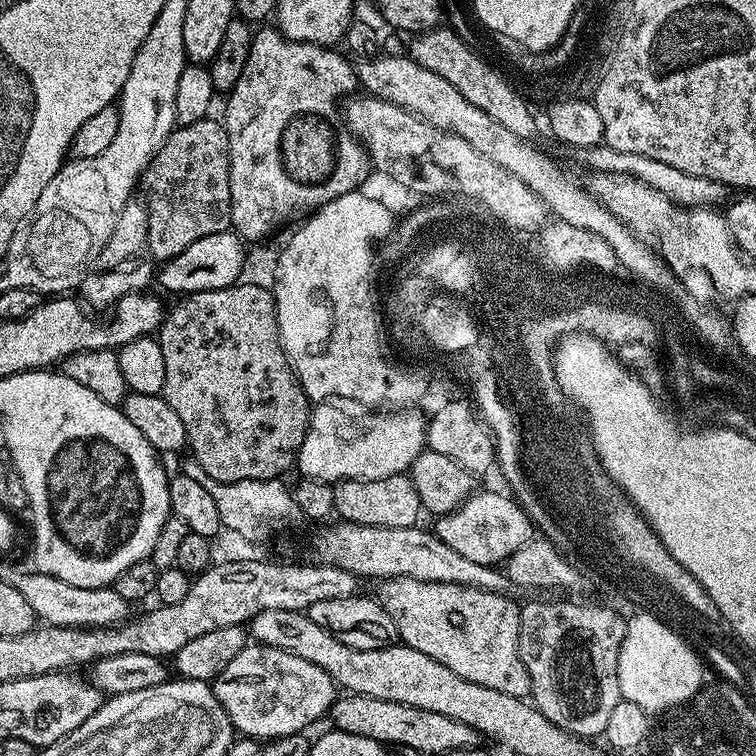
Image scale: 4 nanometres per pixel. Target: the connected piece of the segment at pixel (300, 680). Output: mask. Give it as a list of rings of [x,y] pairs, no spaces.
[[[248,642],[216,676],[214,689],[217,700],[225,708],[235,731],[241,737],[255,738],[261,742],[276,740],[280,736],[289,736],[295,732],[303,733],[308,730],[304,728],[310,727],[315,720],[320,720],[323,716],[325,719],[332,703],[338,699],[338,686],[332,681],[330,674],[326,674],[326,670],[314,666],[314,662],[306,662],[306,658],[298,658],[298,654],[290,654],[286,650],[255,642]]]

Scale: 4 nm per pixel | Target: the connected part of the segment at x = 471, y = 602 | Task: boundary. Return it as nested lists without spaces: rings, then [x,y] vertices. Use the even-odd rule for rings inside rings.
[[[393,576],[385,579],[378,593],[380,605],[394,618],[396,635],[403,647],[413,648],[434,662],[442,662],[446,670],[454,670],[458,678],[466,678],[466,682],[474,682],[482,686],[490,686],[490,690],[499,690],[501,694],[510,694],[519,700],[525,699],[532,691],[530,674],[520,657],[518,634],[520,633],[521,605],[515,604],[503,591],[487,592],[485,588],[467,588],[457,584],[442,582],[418,582],[409,576]]]

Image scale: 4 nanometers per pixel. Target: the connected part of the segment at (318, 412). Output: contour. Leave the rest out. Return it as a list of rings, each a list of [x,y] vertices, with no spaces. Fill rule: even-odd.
[[[320,402],[312,408],[312,421],[308,424],[306,430],[306,438],[302,442],[300,447],[300,453],[296,455],[295,467],[300,468],[300,476],[305,480],[321,480],[327,484],[335,485],[338,480],[377,480],[378,478],[390,478],[391,476],[399,476],[407,473],[411,469],[412,463],[419,458],[421,452],[425,451],[426,441],[428,439],[428,425],[427,423],[421,422],[420,416],[416,413],[416,410],[376,410],[371,414],[364,414],[368,416],[351,416],[347,412],[347,407],[336,406],[340,408],[331,408],[333,405],[328,402]]]

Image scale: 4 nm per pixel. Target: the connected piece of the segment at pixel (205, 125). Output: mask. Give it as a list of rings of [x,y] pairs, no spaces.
[[[212,119],[179,125],[144,169],[142,180],[148,183],[148,249],[153,261],[163,262],[182,254],[190,242],[198,242],[206,234],[229,231],[232,199],[228,132],[219,119]]]

